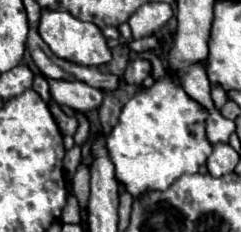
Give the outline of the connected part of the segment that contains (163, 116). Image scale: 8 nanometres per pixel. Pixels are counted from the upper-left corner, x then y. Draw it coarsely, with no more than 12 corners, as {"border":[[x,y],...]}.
{"border":[[176,72],[140,88],[108,134],[132,196],[198,172],[208,110]]}

